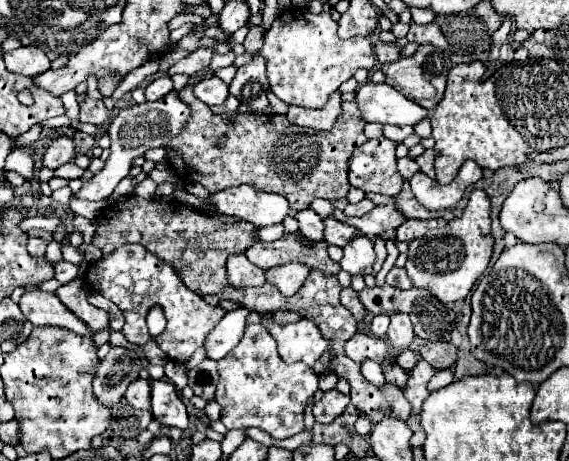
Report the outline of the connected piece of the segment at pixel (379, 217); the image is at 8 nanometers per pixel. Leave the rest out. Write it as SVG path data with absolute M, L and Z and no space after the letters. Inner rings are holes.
M395 204L389 206L375 206L371 210L371 214L365 214L361 218L349 218L345 216L341 210L333 210L333 216L345 224L355 226L359 232L363 232L365 236L373 238L379 232L385 232L389 228L399 228L407 218L399 212L399 208Z

